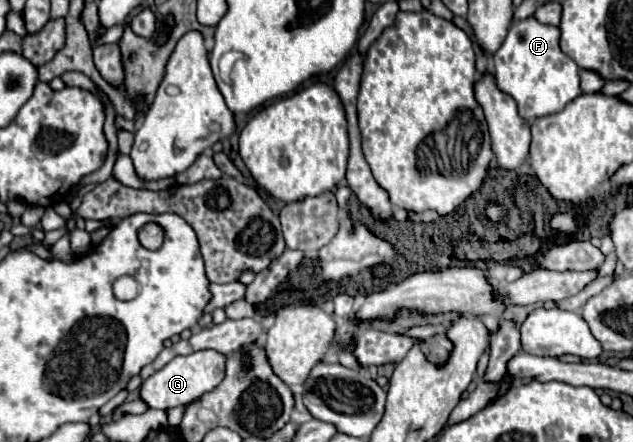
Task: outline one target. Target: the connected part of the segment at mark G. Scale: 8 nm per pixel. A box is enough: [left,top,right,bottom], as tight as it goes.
[141,349,225,409]

